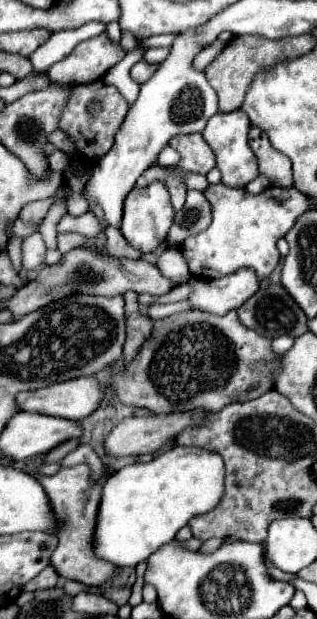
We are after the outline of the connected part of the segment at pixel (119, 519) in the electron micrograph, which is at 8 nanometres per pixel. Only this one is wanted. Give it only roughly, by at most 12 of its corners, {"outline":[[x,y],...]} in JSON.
{"outline":[[174,445],[104,485],[96,551],[136,567],[224,495],[224,461]]}

